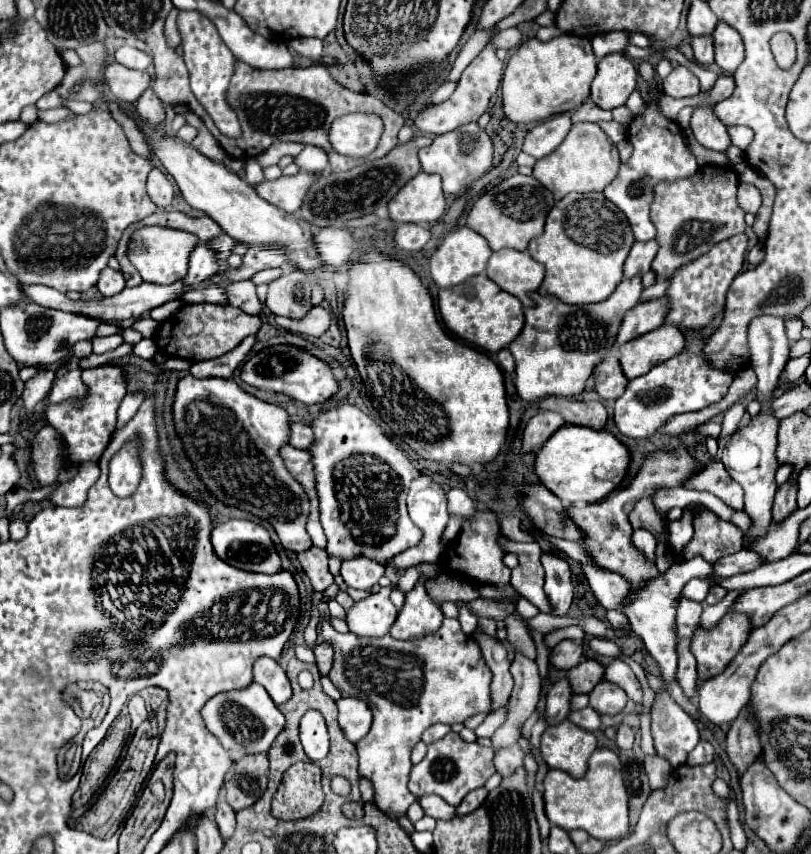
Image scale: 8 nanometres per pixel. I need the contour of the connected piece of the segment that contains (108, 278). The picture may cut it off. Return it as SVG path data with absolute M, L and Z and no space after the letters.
M106 268L96 284L96 288L102 292L102 296L114 296L118 294L120 290L124 290L126 282L124 282L124 276L112 268Z

